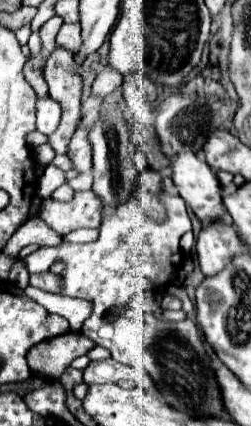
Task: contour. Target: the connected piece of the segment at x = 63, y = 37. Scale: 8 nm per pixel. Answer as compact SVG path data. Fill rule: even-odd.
M62 25L60 33L56 37L56 45L70 51L74 57L78 55L78 49L82 47L82 39L80 39L80 31L74 31L74 25Z

